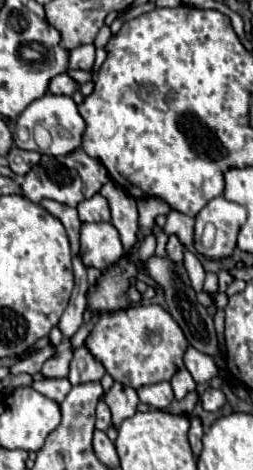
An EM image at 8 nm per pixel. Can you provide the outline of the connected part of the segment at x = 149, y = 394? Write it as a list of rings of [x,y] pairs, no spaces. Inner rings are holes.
[[[162,381],[162,383],[156,383],[156,385],[148,385],[148,387],[140,387],[138,389],[138,397],[142,403],[150,405],[150,407],[156,407],[156,409],[164,409],[172,403],[174,399],[174,393],[172,393],[172,387],[168,381]]]

